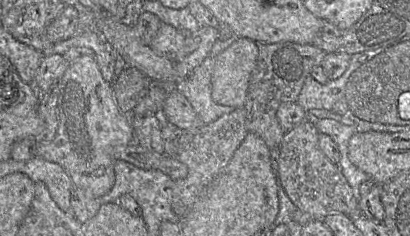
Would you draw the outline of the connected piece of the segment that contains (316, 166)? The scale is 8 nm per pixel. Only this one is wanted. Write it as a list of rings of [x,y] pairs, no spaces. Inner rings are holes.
[[[307,119],[286,132],[279,146],[279,178],[280,182],[293,204],[312,219],[322,220],[331,213],[343,213],[350,218],[362,214],[359,200],[354,195],[351,186],[342,174],[339,164],[331,162],[319,148],[319,131]]]

